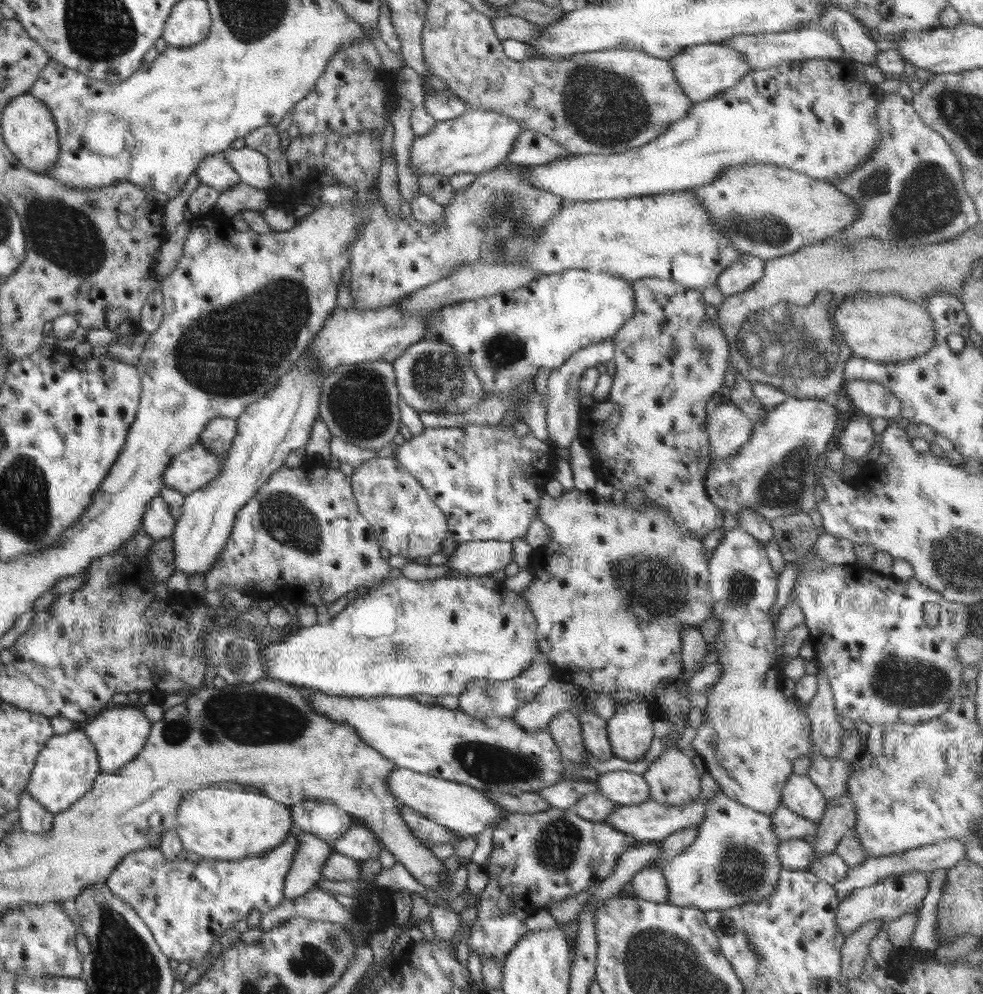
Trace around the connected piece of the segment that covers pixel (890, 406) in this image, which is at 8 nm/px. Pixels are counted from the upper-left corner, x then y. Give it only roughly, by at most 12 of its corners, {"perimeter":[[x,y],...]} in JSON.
{"perimeter":[[850,380],[853,412],[899,420],[900,400],[882,384]]}

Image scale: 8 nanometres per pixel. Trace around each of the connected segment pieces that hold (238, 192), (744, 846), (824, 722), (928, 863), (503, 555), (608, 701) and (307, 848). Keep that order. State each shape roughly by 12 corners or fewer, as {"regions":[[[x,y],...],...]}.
{"regions":[[[238,181],[214,206],[228,219],[272,207],[266,190]],[[718,791],[694,843],[661,864],[668,903],[768,902],[771,815]],[[827,674],[807,704],[814,747],[838,758],[844,729]],[[950,839],[900,854],[868,857],[833,887],[842,903],[853,890],[890,875],[932,874],[960,862],[966,849]],[[502,540],[459,543],[450,576],[484,576],[513,561]],[[550,679],[513,714],[528,732],[547,728],[563,710],[588,709],[605,721],[611,694],[579,690]],[[298,831],[298,850],[283,900],[308,894],[324,879],[330,844]]]}

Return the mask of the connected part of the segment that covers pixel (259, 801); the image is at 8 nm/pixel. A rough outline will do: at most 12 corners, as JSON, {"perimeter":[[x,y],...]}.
{"perimeter":[[216,782],[183,796],[185,852],[236,861],[294,829],[291,807]]}

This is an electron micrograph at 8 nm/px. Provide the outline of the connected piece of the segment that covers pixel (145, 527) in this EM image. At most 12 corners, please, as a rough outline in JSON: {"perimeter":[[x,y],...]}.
{"perimeter":[[159,495],[150,500],[141,530],[155,541],[176,526],[169,505]]}

